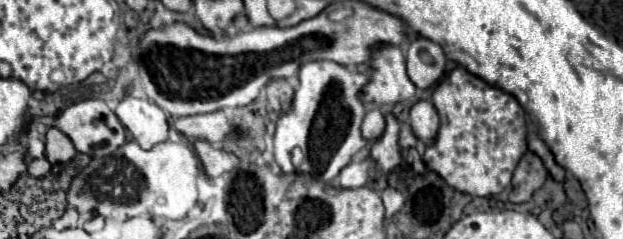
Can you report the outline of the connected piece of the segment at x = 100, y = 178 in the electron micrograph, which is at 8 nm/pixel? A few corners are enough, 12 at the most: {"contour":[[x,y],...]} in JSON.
{"contour":[[187,143],[91,159],[67,207],[83,221],[183,219],[197,203]]}

